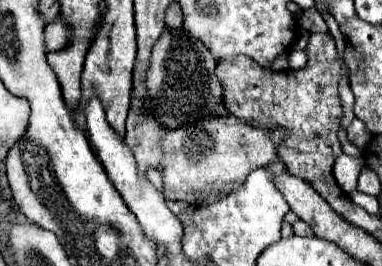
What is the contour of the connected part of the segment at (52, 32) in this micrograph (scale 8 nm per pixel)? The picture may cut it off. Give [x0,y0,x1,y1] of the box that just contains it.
[45,17,71,51]

